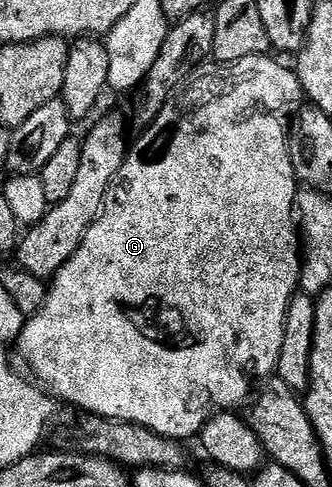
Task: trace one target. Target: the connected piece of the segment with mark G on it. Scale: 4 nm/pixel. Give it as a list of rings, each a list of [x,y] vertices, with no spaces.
[[[270,54],[254,55],[236,63],[204,66],[196,70],[186,84],[167,100],[156,119],[144,130],[147,132],[136,143],[134,140],[130,144],[115,182],[107,191],[102,215],[91,226],[89,233],[85,233],[77,253],[73,253],[73,257],[69,257],[69,261],[65,261],[62,269],[50,280],[41,309],[24,322],[23,331],[17,340],[19,355],[27,362],[28,369],[32,371],[30,374],[56,400],[64,399],[80,407],[87,415],[100,415],[103,419],[116,419],[118,423],[141,425],[145,429],[153,429],[153,433],[158,435],[188,441],[194,435],[196,438],[213,416],[239,409],[235,407],[248,406],[247,371],[259,379],[276,374],[281,357],[281,341],[285,337],[287,306],[297,294],[301,266],[301,235],[297,230],[297,180],[287,148],[289,131],[285,119],[283,123],[279,115],[290,116],[296,104],[304,98],[304,93],[294,70],[271,58]]]

